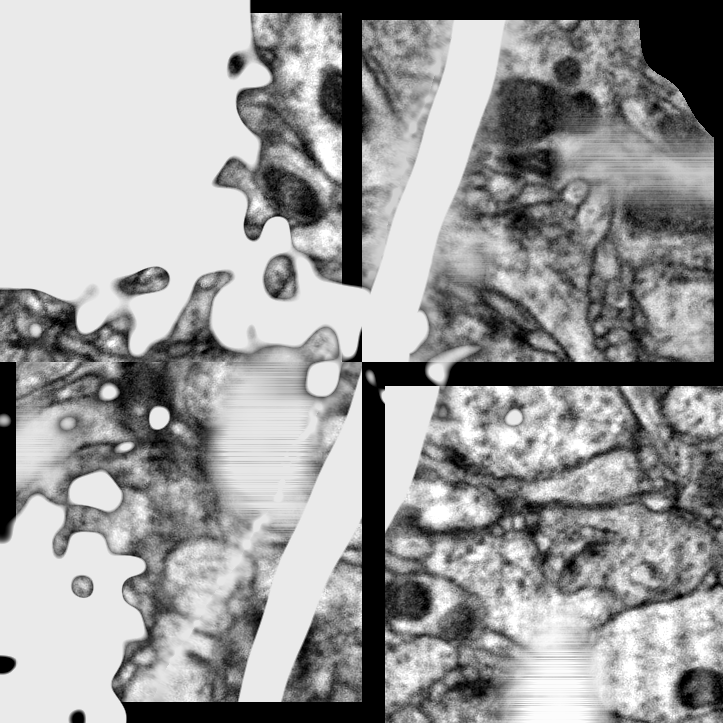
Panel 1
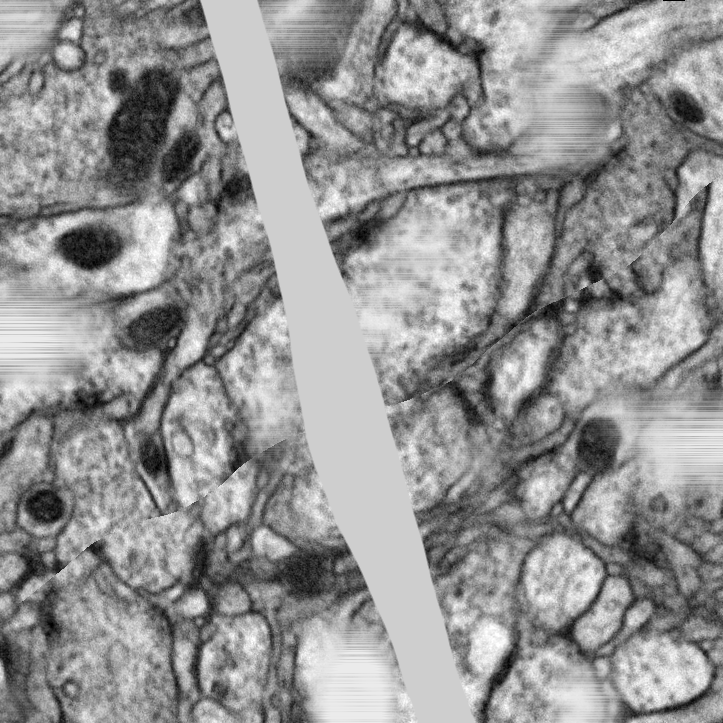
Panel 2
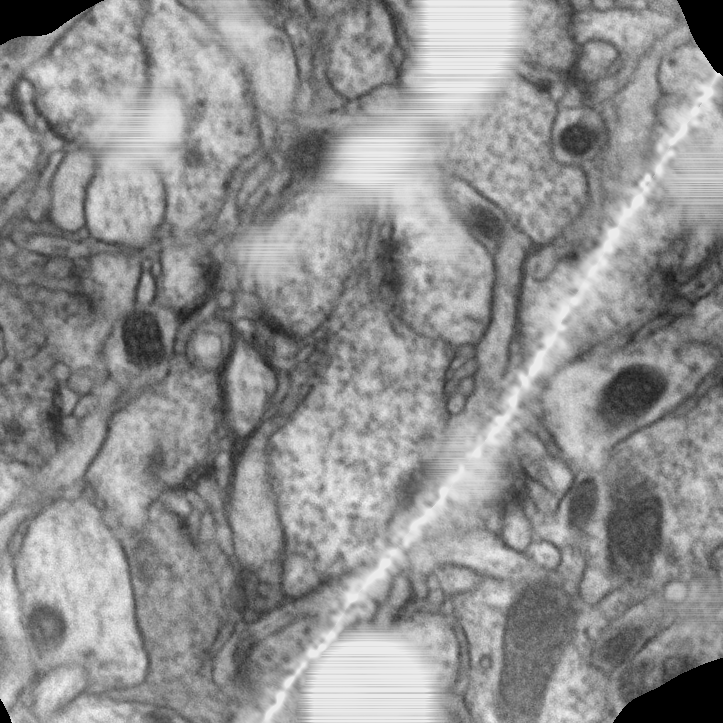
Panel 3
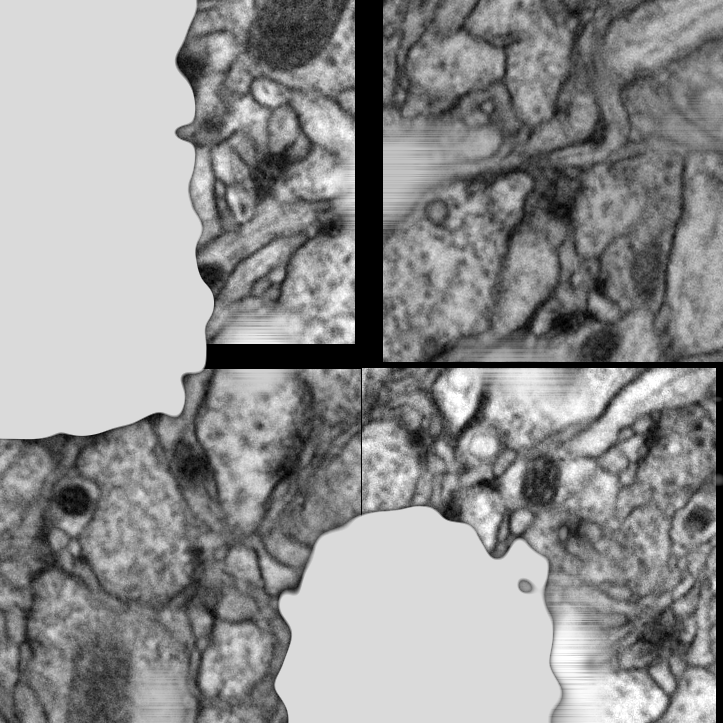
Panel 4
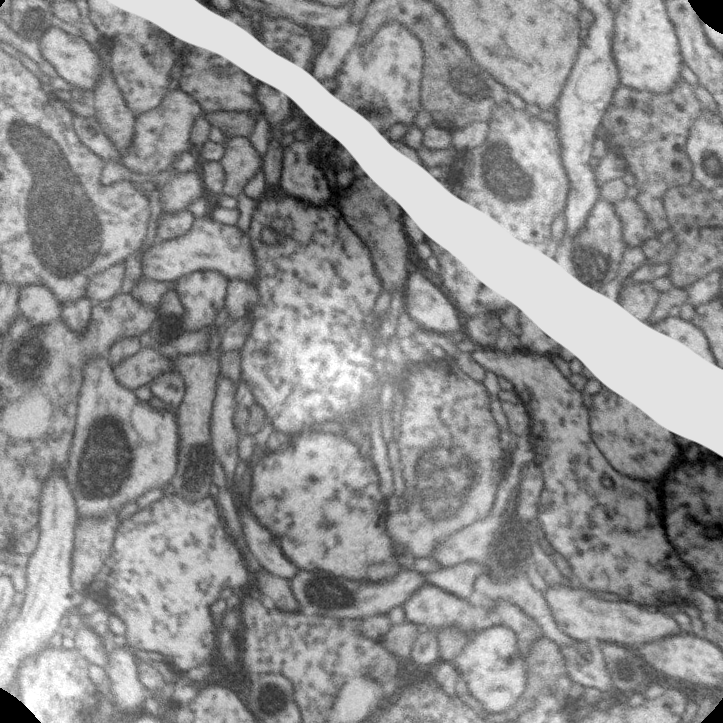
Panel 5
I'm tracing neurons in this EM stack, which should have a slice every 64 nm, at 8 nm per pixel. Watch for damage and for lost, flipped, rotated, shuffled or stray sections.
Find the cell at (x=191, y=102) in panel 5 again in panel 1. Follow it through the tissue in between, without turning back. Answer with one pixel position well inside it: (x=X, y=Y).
(x=686, y=309)

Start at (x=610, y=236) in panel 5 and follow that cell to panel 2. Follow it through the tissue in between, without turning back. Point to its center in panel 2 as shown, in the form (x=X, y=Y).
(x=605, y=434)

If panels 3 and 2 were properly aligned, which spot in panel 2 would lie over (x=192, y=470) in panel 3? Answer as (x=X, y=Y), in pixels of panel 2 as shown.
(x=602, y=307)

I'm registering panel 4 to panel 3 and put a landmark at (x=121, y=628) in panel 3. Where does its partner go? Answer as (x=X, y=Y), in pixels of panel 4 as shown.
(x=697, y=209)

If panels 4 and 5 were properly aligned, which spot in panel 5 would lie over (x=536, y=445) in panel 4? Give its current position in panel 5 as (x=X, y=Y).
(x=551, y=241)

